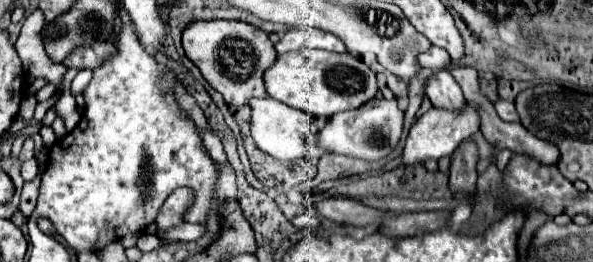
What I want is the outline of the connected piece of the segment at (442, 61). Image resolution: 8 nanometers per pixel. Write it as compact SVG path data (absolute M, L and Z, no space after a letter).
M429 47L429 51L425 51L425 53L421 53L419 57L417 57L417 63L421 65L421 67L427 67L427 69L431 69L431 71L441 71L441 69L447 69L447 65L449 65L449 53L445 51L445 49L441 49L441 47Z

